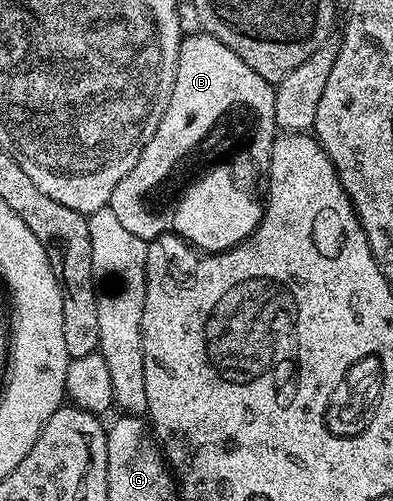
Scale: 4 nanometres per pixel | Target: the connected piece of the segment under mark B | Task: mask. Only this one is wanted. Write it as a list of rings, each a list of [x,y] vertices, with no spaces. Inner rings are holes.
[[[197,32],[181,37],[180,51],[176,61],[176,79],[170,92],[170,100],[166,104],[166,112],[154,132],[154,136],[146,144],[142,156],[138,156],[138,164],[118,180],[118,188],[114,188],[110,208],[118,221],[134,236],[144,234],[144,210],[140,210],[140,194],[160,178],[160,174],[173,173],[176,165],[199,144],[207,139],[208,126],[212,126],[212,118],[228,106],[228,102],[248,102],[256,114],[271,123],[274,119],[274,100],[276,91],[273,83],[262,80],[250,64],[246,64],[233,50],[226,48],[222,40],[213,34]]]

